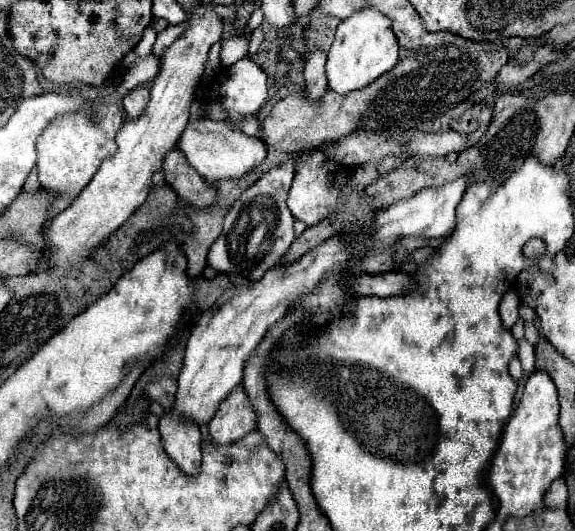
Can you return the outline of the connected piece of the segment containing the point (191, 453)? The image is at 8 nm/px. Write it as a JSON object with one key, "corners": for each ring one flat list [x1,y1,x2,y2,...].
{"corners":[[170,411,160,419,160,435,162,445,168,453,168,457,180,467,182,473,196,477,200,473,200,429,196,423,186,421]]}

